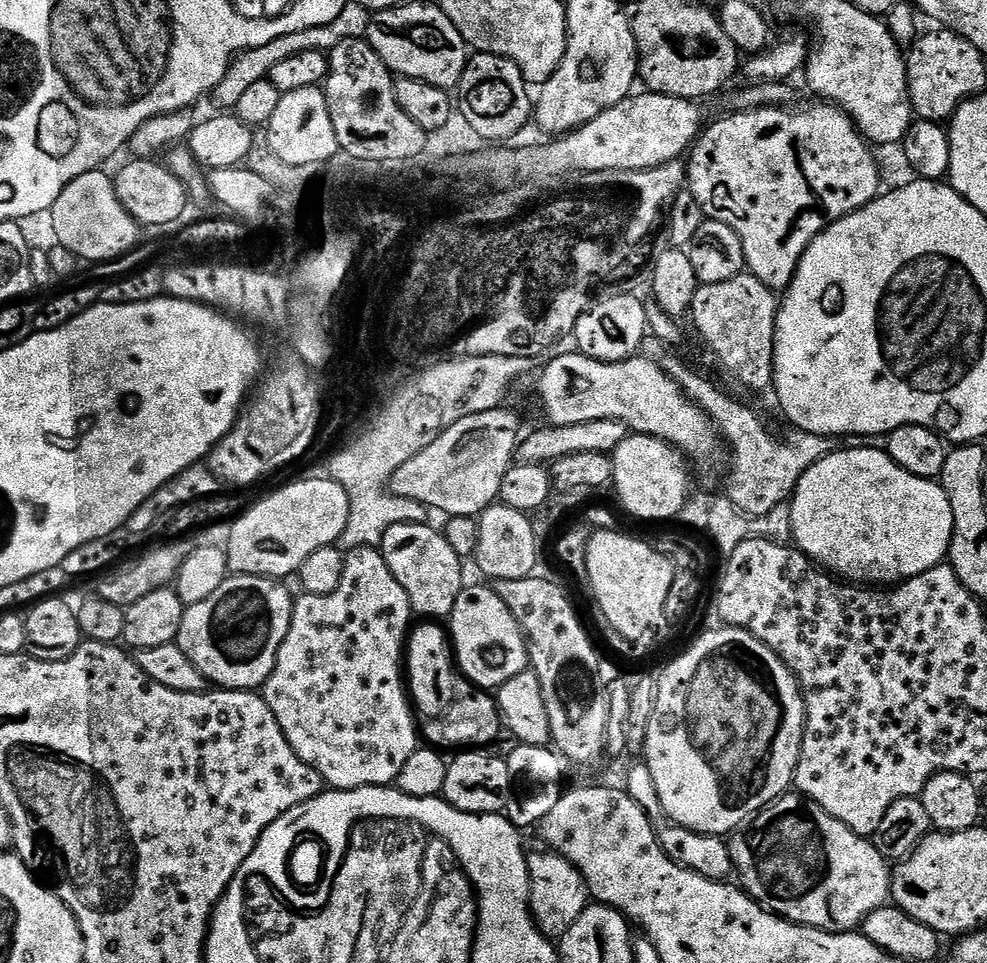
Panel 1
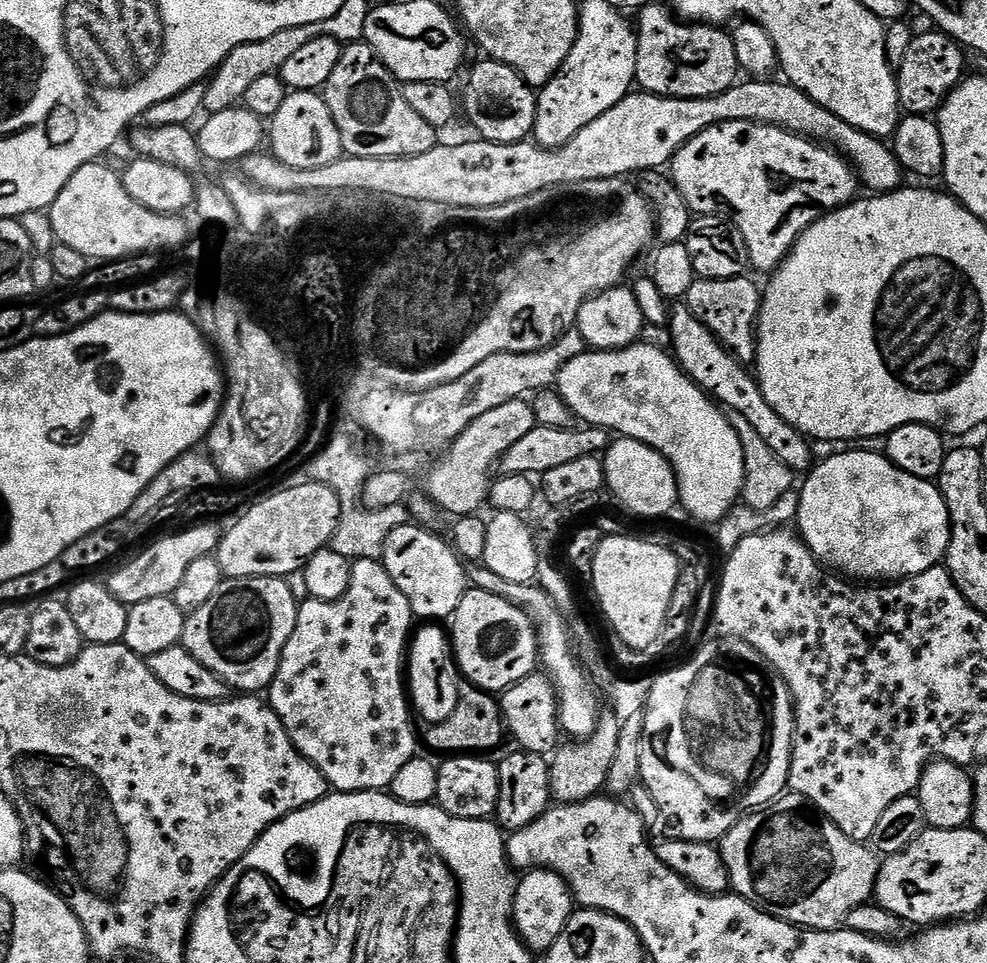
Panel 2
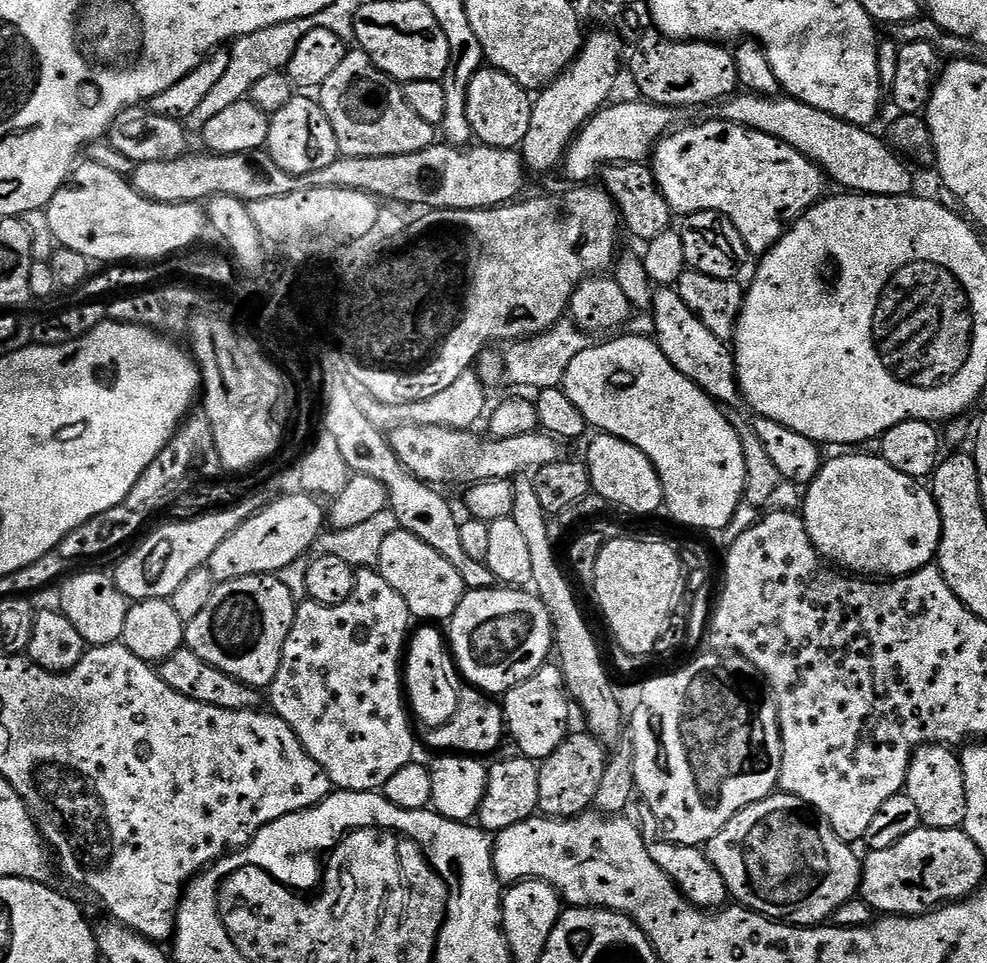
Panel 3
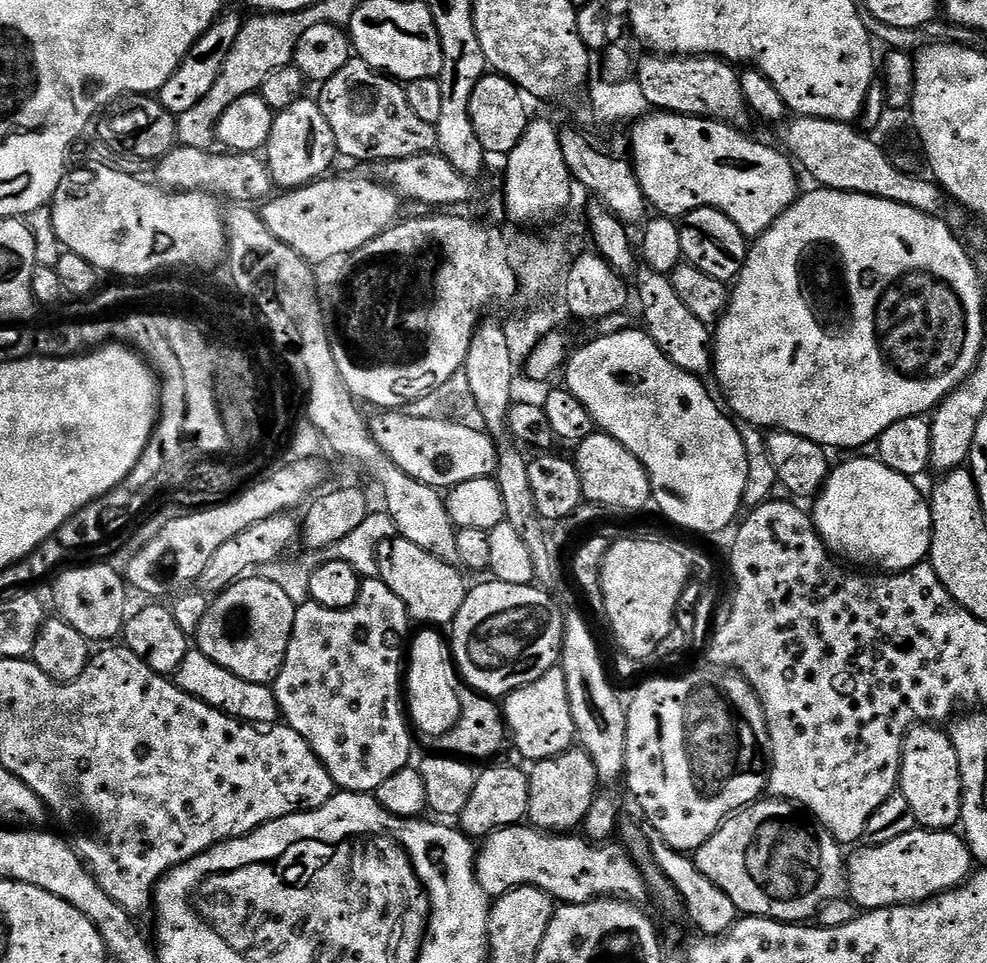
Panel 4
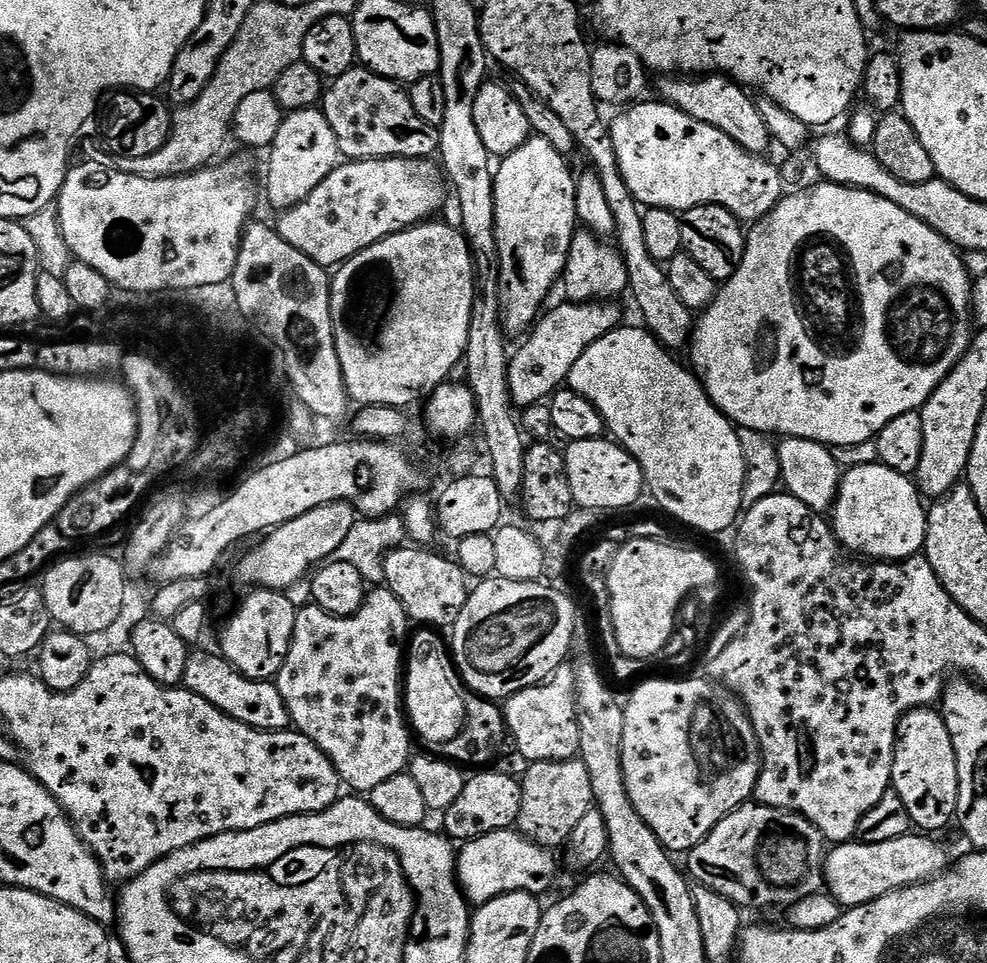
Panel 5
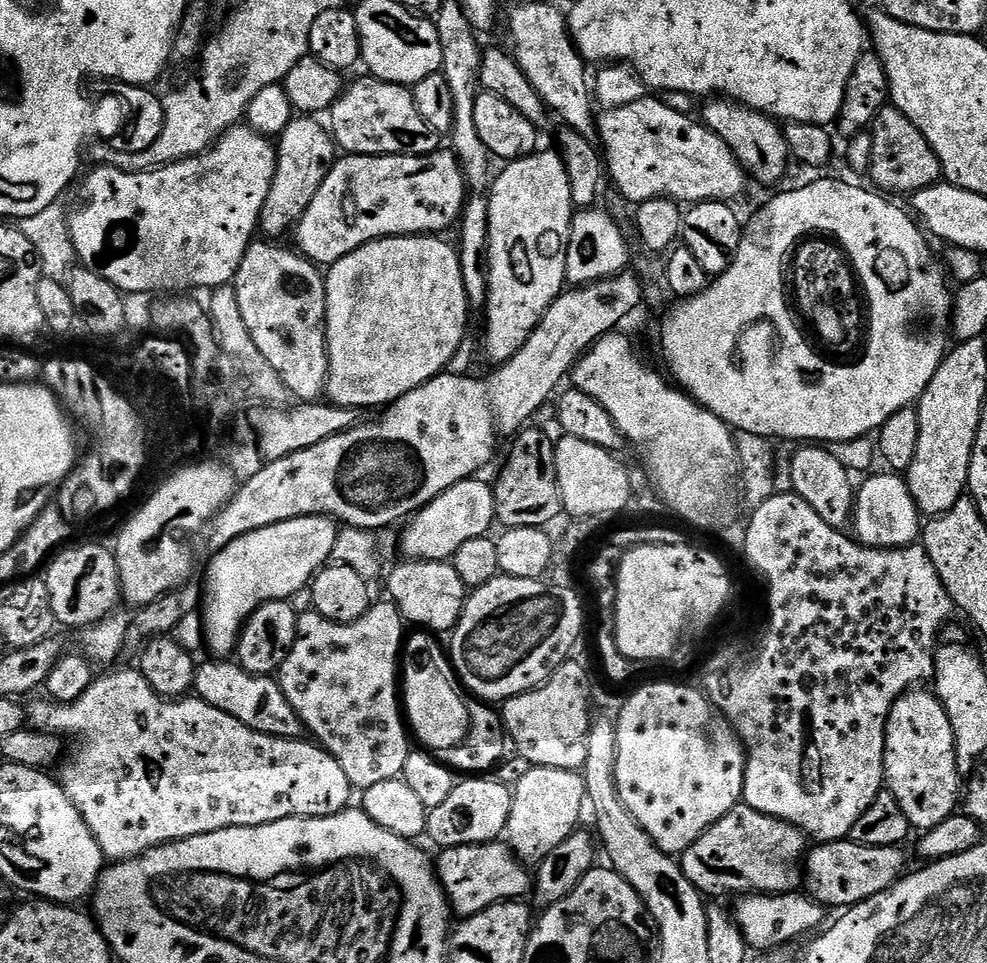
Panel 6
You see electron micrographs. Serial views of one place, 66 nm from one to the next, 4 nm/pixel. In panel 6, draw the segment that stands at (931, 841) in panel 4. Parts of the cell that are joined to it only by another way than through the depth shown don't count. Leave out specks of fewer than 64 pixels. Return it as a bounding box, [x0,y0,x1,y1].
[806,838,905,910]

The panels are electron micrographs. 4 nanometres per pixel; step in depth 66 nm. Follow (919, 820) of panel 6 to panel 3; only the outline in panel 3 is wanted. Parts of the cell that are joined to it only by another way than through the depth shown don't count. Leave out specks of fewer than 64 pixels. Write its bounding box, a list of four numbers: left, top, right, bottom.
[906,744,966,828]

